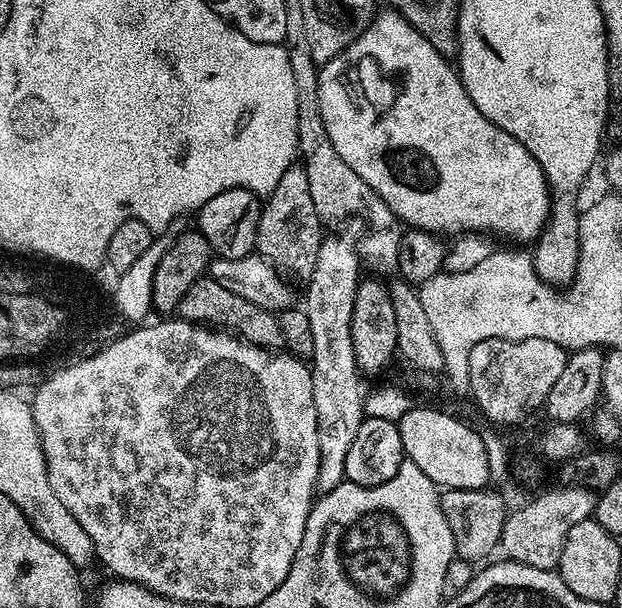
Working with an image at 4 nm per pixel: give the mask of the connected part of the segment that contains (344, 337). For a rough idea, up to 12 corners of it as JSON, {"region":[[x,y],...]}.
{"region":[[326,235],[303,301],[319,422],[317,490],[345,480],[366,418],[351,346],[363,265]]}

